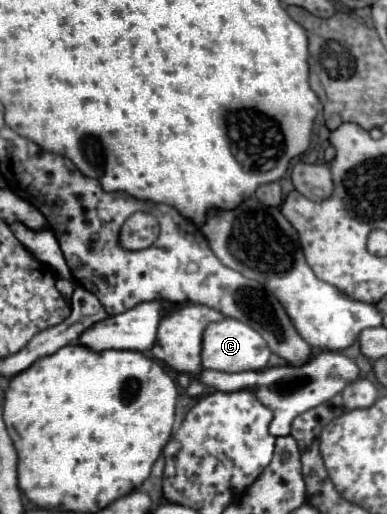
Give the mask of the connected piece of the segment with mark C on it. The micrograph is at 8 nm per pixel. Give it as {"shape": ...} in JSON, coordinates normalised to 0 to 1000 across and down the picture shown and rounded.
{"shape":[[[579,619],[568,626],[543,626],[522,658],[522,716],[568,720],[568,724],[630,724],[630,720],[677,720],[698,696],[698,677],[682,658],[646,638],[641,630]]]}

